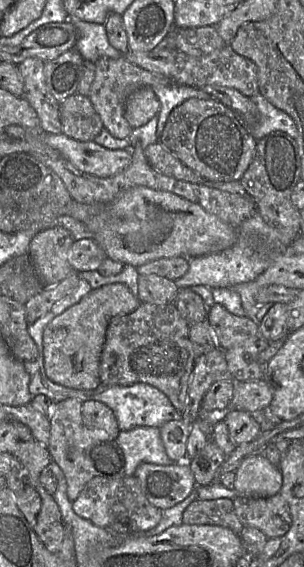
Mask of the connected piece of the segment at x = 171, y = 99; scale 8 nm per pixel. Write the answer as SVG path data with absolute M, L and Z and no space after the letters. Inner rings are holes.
M156 85L152 87L156 96L158 97L161 108L158 114L159 121L157 124L158 140L162 135L164 126L168 119L170 112L181 103L191 99L215 99L212 95L207 94L199 88L186 85Z

